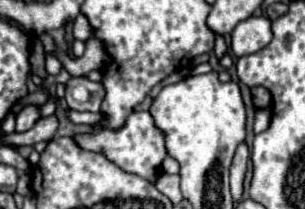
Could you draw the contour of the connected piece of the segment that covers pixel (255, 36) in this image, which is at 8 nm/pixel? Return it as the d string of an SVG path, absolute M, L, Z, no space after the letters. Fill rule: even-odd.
M250 16L240 22L232 32L232 52L242 58L248 54L256 54L272 40L270 20L266 16Z

